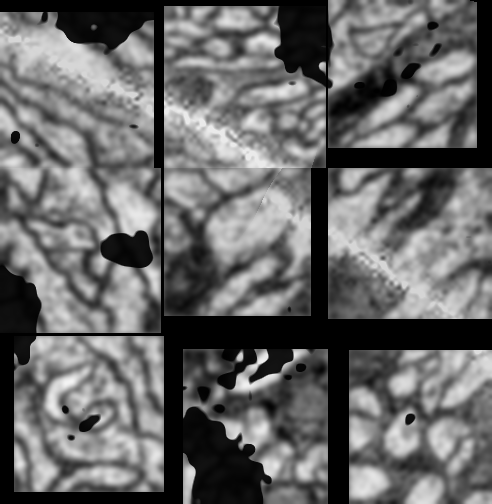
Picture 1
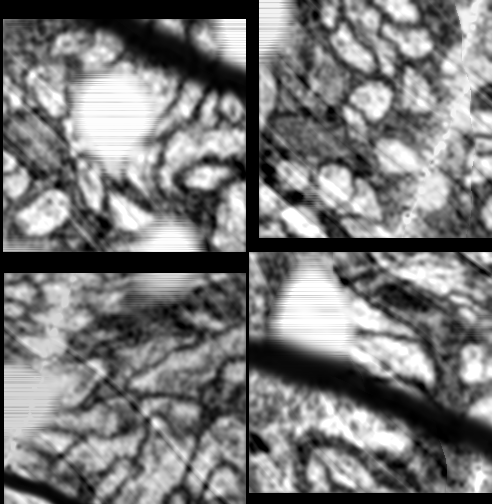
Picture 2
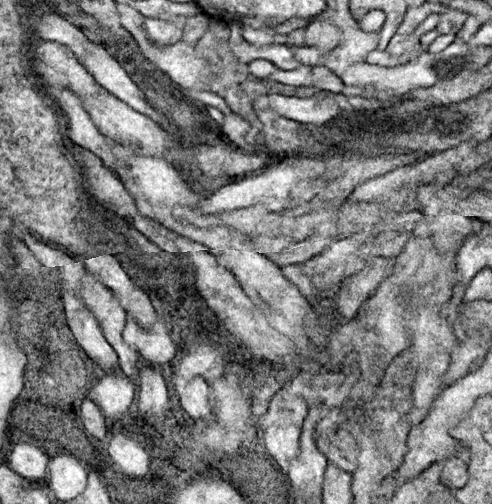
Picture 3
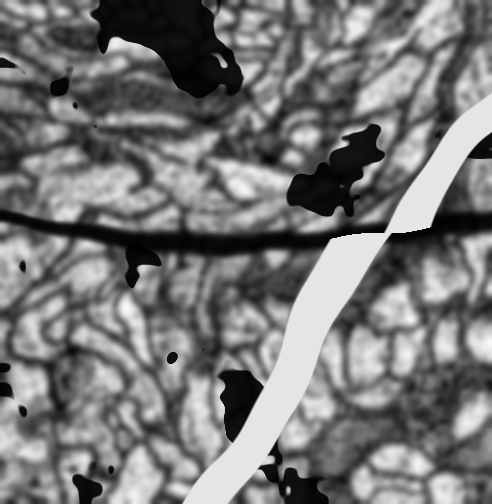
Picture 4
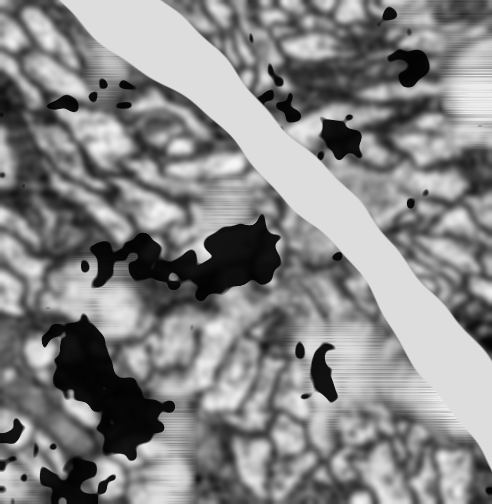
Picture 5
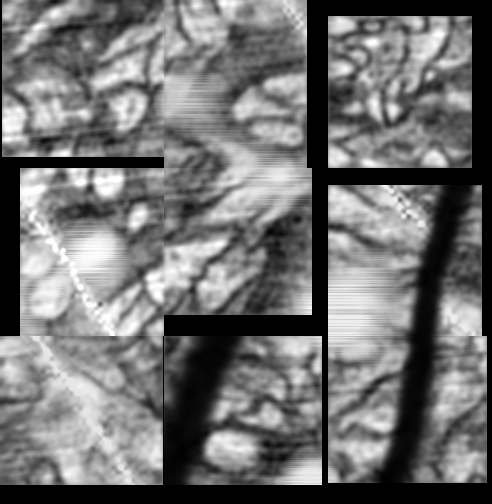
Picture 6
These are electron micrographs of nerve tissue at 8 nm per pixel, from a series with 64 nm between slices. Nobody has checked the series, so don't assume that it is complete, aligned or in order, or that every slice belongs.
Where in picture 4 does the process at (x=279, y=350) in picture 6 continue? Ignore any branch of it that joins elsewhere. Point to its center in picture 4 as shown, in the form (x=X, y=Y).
(x=196, y=433)

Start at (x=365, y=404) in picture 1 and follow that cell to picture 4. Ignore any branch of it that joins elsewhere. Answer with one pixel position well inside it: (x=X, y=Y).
(x=391, y=310)

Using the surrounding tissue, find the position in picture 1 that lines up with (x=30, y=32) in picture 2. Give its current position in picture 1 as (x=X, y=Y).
(x=291, y=400)

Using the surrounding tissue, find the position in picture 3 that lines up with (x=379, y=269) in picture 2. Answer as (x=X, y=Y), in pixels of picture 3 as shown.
(x=140, y=51)

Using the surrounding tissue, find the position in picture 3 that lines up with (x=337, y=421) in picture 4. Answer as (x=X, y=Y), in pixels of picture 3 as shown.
(x=261, y=455)

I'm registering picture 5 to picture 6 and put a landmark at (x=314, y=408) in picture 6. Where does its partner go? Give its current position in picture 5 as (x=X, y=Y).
(x=306, y=452)

